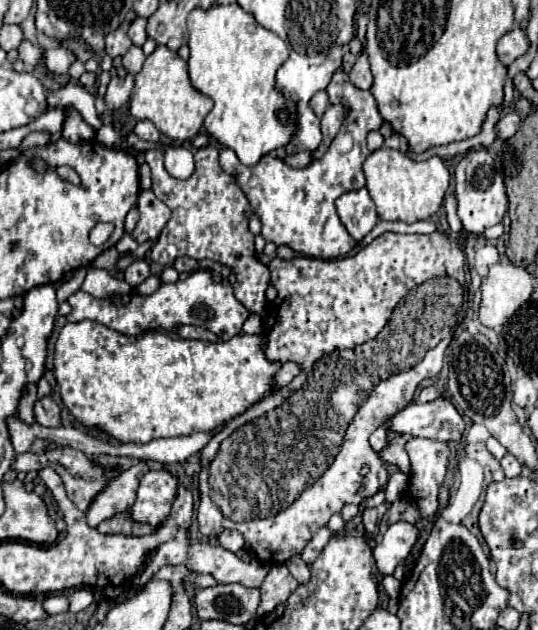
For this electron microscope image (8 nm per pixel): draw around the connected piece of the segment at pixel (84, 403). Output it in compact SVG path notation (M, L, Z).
M79 322L79 324L65 324L57 344L55 344L55 378L59 384L59 392L63 398L63 404L69 408L69 412L87 428L99 428L101 432L117 438L119 442L151 442L155 438L169 438L169 436L189 436L193 432L209 432L215 430L219 424L229 422L231 418L243 414L249 406L259 402L263 394L271 392L273 388L273 374L279 370L281 364L269 362L265 358L265 352L259 348L261 336L249 336L249 334L237 334L227 342L205 342L205 340L185 340L173 332L163 332L163 330L149 330L139 336L125 336L119 334L99 322Z

